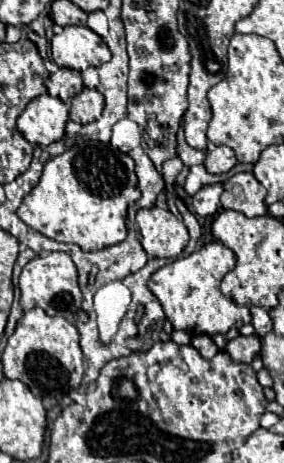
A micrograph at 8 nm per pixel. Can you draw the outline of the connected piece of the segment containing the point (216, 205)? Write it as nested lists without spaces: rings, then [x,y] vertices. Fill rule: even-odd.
[[[211,184],[201,188],[195,196],[193,196],[193,208],[195,214],[199,216],[213,216],[221,210],[221,192],[223,192],[223,184]]]

